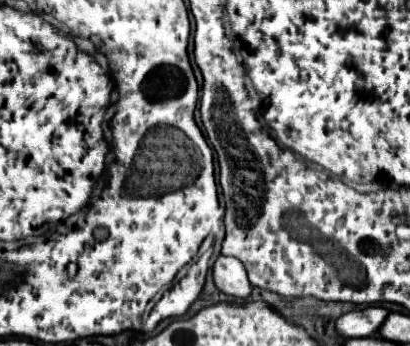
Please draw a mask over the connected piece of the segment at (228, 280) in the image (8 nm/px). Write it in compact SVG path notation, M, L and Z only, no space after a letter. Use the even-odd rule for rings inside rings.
M219 255L213 265L213 281L217 289L235 299L245 299L251 293L251 283L243 263L235 257Z

